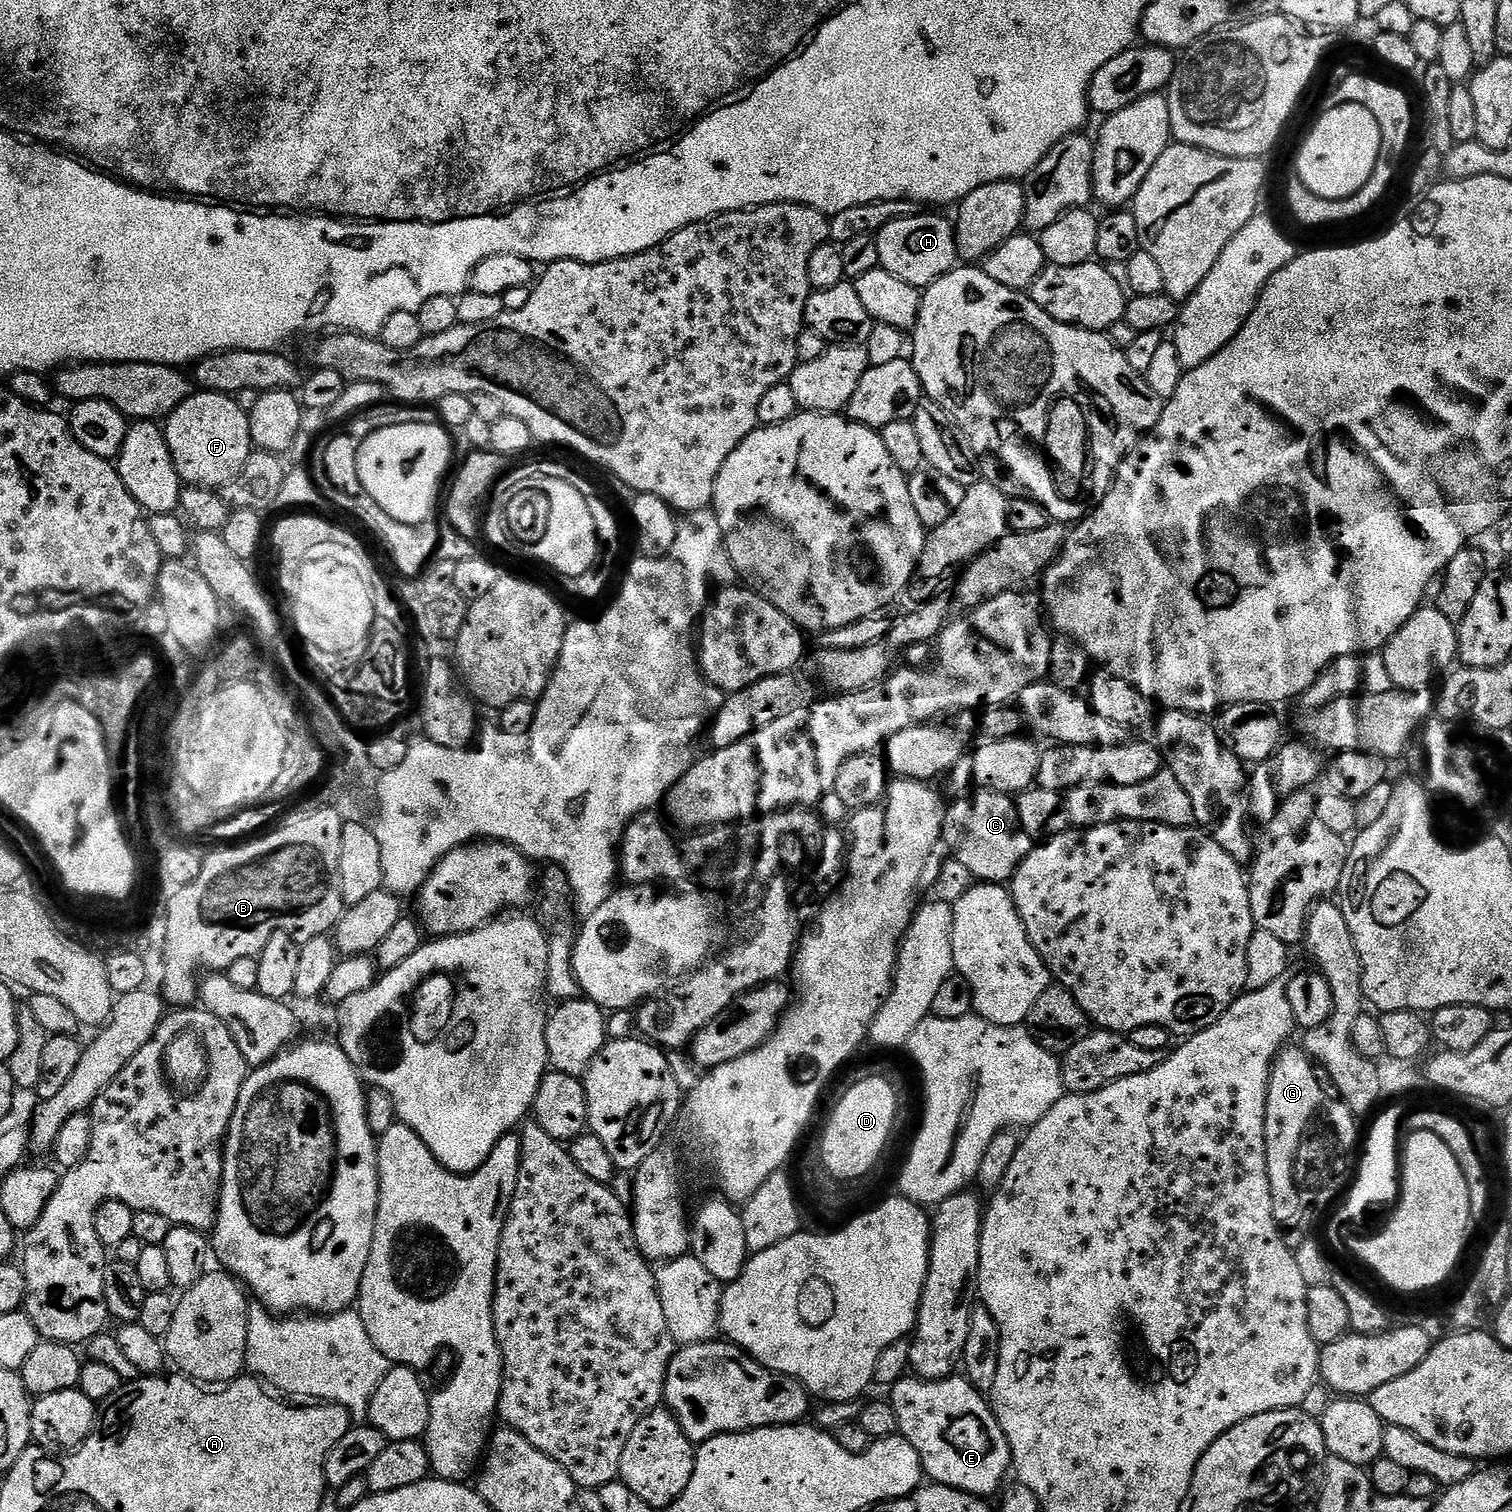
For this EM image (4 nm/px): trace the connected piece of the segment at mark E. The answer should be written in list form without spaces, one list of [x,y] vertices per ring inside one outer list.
[[[953,1374],[947,1380],[905,1378],[891,1385],[890,1392],[899,1435],[904,1435],[905,1442],[916,1451],[921,1464],[919,1467],[929,1481],[981,1498],[989,1498],[1003,1486],[1004,1479],[1010,1476],[1012,1451],[1006,1442],[1006,1434],[1002,1434],[1002,1426],[998,1426],[992,1413],[991,1403],[968,1379],[960,1374]]]

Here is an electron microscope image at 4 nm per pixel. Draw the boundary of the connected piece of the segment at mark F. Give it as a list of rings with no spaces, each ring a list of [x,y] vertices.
[[[193,391],[167,416],[162,427],[174,466],[188,486],[219,489],[246,466],[246,458],[254,451],[248,413],[231,395],[222,392]]]

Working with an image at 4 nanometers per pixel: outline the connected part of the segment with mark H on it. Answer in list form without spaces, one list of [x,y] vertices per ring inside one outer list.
[[[923,214],[904,216],[882,226],[875,237],[880,267],[902,278],[902,282],[910,282],[910,286],[915,288],[923,290],[957,267],[956,230],[951,219]]]

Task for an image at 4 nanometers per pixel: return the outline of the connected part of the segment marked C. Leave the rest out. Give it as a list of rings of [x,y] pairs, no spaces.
[[[976,790],[973,791],[973,793],[972,800],[960,800],[957,804],[949,803],[947,805],[944,814],[944,844],[950,849],[951,855],[952,852],[956,855],[957,862],[973,876],[973,881],[983,882],[986,884],[1004,884],[1005,882],[1011,881],[1013,874],[1016,873],[1021,862],[1032,853],[1034,841],[1026,834],[1026,830],[1022,830],[1022,826],[1018,822],[1018,810],[1016,809],[1016,802],[1013,797],[1003,796],[1001,792],[985,792],[983,790]]]

